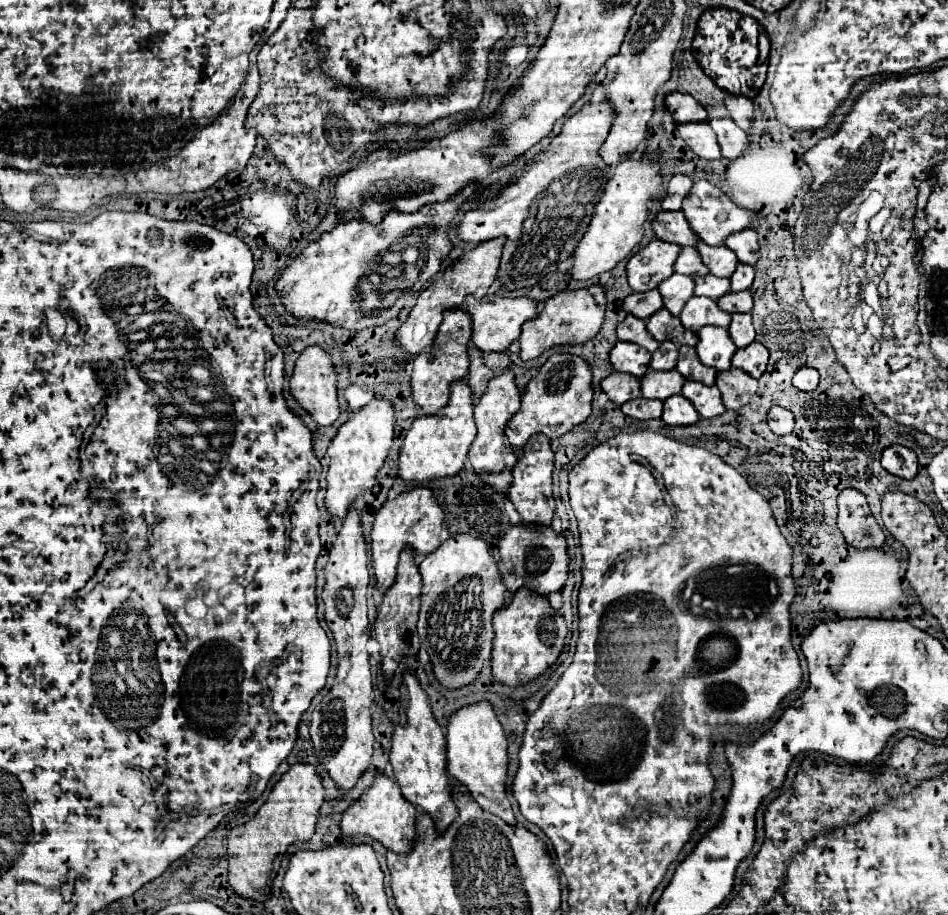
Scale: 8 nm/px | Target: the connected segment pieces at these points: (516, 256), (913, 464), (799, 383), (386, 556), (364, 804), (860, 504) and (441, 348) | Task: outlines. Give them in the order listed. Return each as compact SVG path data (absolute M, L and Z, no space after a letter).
M607 100L585 104L575 116L565 120L561 134L557 134L543 152L525 162L519 178L495 198L465 212L457 226L457 236L463 242L481 244L499 236L507 238L497 274L505 292L535 286L551 272L557 272L557 266L577 248L609 180L609 166L601 160L599 148L605 142L613 120L615 112Z
M889 446L883 450L883 456L881 456L881 466L903 478L903 480L913 480L917 476L917 470L919 470L919 464L917 464L917 456L913 450L905 448L905 446Z
M801 366L793 376L793 384L803 392L813 392L819 384L819 372L815 368Z
M413 488L405 494L399 494L393 502L385 502L385 506L377 512L373 530L371 530L371 562L375 584L381 594L391 588L397 576L397 562L403 548L413 548L415 554L429 554L439 548L439 534L443 530L443 510L435 502L433 492L427 488Z
M379 774L373 782L373 786L353 804L343 812L341 820L341 830L345 838L351 836L369 836L375 842L381 842L387 850L397 852L397 854L407 854L413 848L415 842L415 820L417 820L417 810L411 806L403 794L399 792L399 786L391 782L385 774Z
M843 490L837 498L839 516L837 526L845 536L845 542L853 548L881 548L885 544L885 534L877 520L873 518L867 500L857 490Z
M451 310L445 312L435 344L415 358L411 374L411 396L427 416L437 414L449 402L453 382L465 380L469 370L469 354L467 354L469 342L471 342L471 318L463 310Z

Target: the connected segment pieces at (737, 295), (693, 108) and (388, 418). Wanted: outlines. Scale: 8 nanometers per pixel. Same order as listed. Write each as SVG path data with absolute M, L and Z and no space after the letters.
M749 290L743 292L727 292L717 300L719 308L729 312L729 314L737 314L737 312L751 312L753 308L753 298Z
M673 92L665 98L665 108L671 112L673 120L683 124L683 122L701 122L707 118L707 112L701 108L701 104L687 94Z
M373 398L365 408L355 412L335 434L333 442L327 448L327 456L331 458L327 470L327 494L325 506L333 518L333 522L343 520L347 510L355 504L361 492L371 490L375 486L375 476L381 470L391 442L393 442L393 426L395 426L395 408L383 400Z

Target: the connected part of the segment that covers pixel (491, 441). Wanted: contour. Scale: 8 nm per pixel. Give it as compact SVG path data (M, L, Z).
M507 370L501 376L495 376L489 386L487 392L479 398L479 402L475 404L475 424L477 424L477 438L473 440L471 448L469 448L469 462L473 466L473 472L481 476L481 480L495 488L497 492L505 494L509 484L511 484L511 470L517 462L515 450L511 448L511 444L507 442L505 436L505 426L507 422L513 418L513 414L519 410L521 404L521 394L519 388L515 386L515 378L513 374Z

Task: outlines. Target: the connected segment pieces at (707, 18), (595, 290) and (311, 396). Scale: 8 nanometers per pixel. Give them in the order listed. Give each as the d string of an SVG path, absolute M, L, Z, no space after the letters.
M707 8L697 22L697 34L693 38L693 56L703 68L703 72L707 72L707 76L711 76L715 84L719 84L719 88L729 94L743 94L753 98L763 86L767 72L767 64L759 62L757 48L757 38L763 32L763 26L751 16L743 16L741 12L725 8Z
M599 284L585 288L585 290L555 294L553 298L549 298L545 302L543 310L539 312L539 316L535 320L529 320L523 324L523 328L521 328L523 332L519 336L521 360L523 362L535 360L545 350L549 350L553 346L585 344L587 340L591 340L599 332L599 328L603 324L603 314L605 314L605 290Z
M309 346L295 362L293 376L289 380L289 392L299 402L303 410L311 414L311 418L319 426L331 426L339 418L339 402L337 402L337 386L335 386L337 374L331 364L329 354L319 346Z

